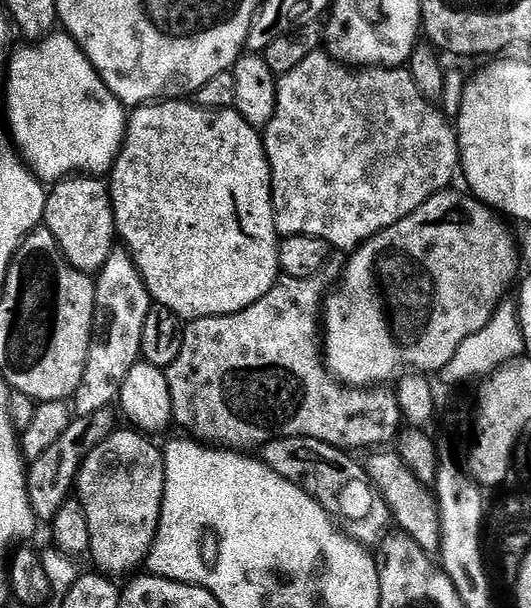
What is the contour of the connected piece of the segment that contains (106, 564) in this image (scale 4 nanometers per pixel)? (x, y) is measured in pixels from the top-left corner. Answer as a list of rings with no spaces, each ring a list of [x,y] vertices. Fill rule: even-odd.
[[[115,430],[103,443],[96,445],[92,453],[88,453],[76,484],[76,498],[84,509],[84,517],[88,517],[89,558],[94,558],[94,563],[98,566],[95,568],[99,572],[110,577],[129,576],[145,564],[154,538],[158,535],[158,522],[162,516],[162,503],[165,501],[166,456],[163,449],[158,448],[150,440],[153,438],[147,437],[143,432],[129,430]]]

